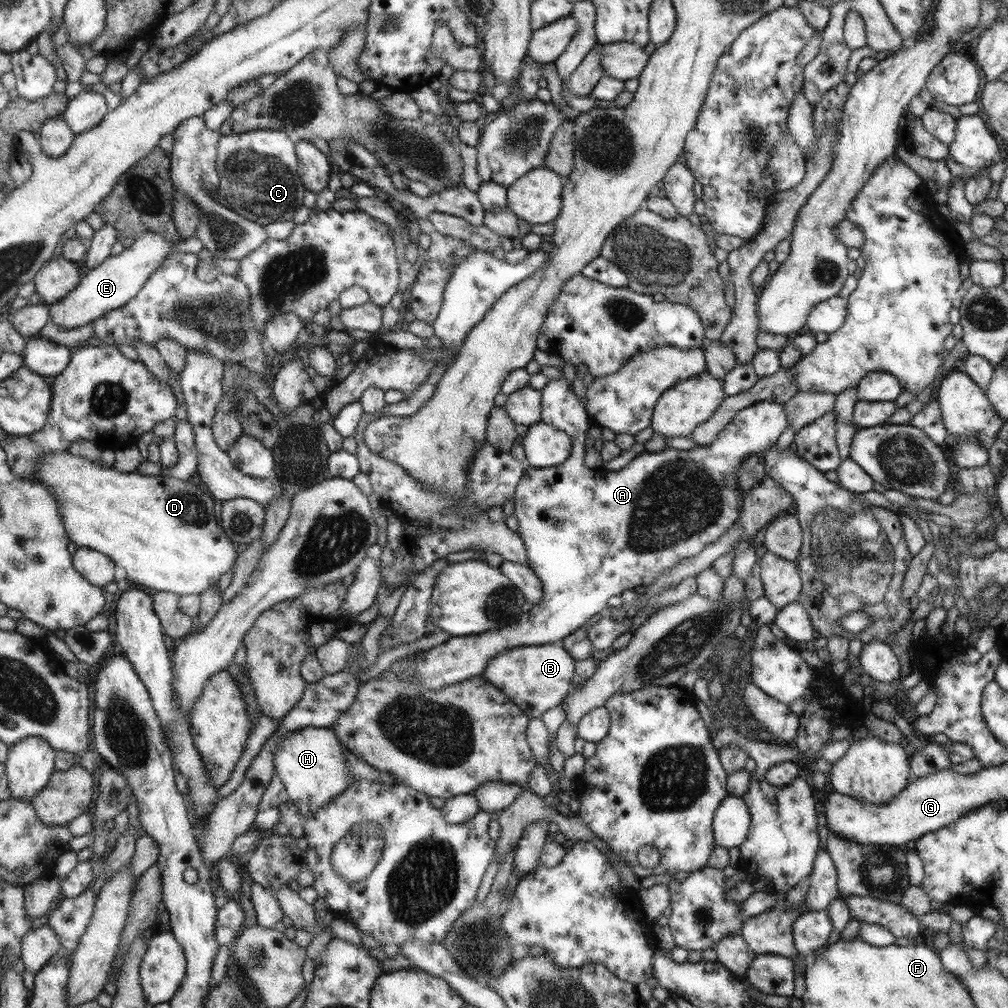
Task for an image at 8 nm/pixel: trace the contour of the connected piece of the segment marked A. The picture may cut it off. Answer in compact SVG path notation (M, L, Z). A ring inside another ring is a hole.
M562 376L556 378L555 380L548 380L545 387L540 391L540 423L547 425L552 425L553 428L557 431L561 431L569 437L569 440L572 441L572 452L569 454L567 460L564 463L559 464L557 467L548 467L548 468L532 468L525 467L524 476L520 480L520 483L516 485L515 495L513 496L513 506L514 506L514 517L517 519L517 536L521 538L521 541L524 542L526 546L526 555L528 556L528 566L529 568L536 573L542 584L542 591L544 596L539 603L533 604L531 610L525 614L521 614L520 618L516 620L513 624L510 624L507 627L500 628L496 631L487 631L479 635L469 635L469 636L459 636L459 637L449 637L447 641L440 643L426 651L423 651L415 660L415 672L410 678L410 682L416 684L419 691L425 690L441 690L444 686L449 686L450 684L460 683L467 679L473 679L482 674L485 670L485 664L487 664L493 656L503 652L504 650L510 648L524 647L524 646L533 646L538 644L549 644L557 643L563 640L564 636L571 634L573 631L576 631L577 628L591 618L595 613L601 612L606 606L607 598L611 596L619 596L623 590L634 590L637 586L649 586L664 570L676 566L678 562L682 562L685 558L692 558L697 554L700 554L708 544L716 543L721 536L724 536L727 533L727 529L732 527L738 519L740 519L740 510L742 506L741 498L743 498L742 493L739 491L738 486L736 485L736 475L737 470L739 470L739 464L743 464L743 460L751 454L762 454L765 450L773 448L775 442L777 442L777 436L787 428L788 424L788 414L783 412L783 406L777 404L776 402L771 402L771 400L763 400L761 402L755 402L751 406L739 410L739 413L724 426L723 430L717 434L715 441L709 443L706 446L698 446L693 450L681 451L674 449L667 449L664 452L657 453L648 453L643 452L637 454L629 464L623 466L617 472L612 472L609 470L604 470L603 468L598 469L589 469L584 465L584 456L585 448L589 444L589 439L586 434L587 428L591 425L591 422L588 420L587 413L585 412L584 404L580 403L577 399L577 396L573 394L573 390L569 383L563 379Z

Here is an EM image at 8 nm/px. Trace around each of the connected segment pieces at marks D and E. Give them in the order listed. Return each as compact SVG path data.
M72 453L51 454L37 464L35 480L42 482L53 494L65 521L65 531L73 549L87 547L102 552L126 572L126 578L143 589L172 592L181 596L200 595L231 568L238 559L231 539L225 536L218 518L218 500L207 496L194 479L181 480L174 476L143 475L139 472L119 472L105 468L101 462L87 460Z
M148 232L138 238L137 242L131 248L125 249L123 254L111 256L97 268L90 269L81 279L80 285L69 296L52 304L51 320L62 329L81 328L123 307L141 292L149 277L159 270L165 256L176 243L154 232Z

